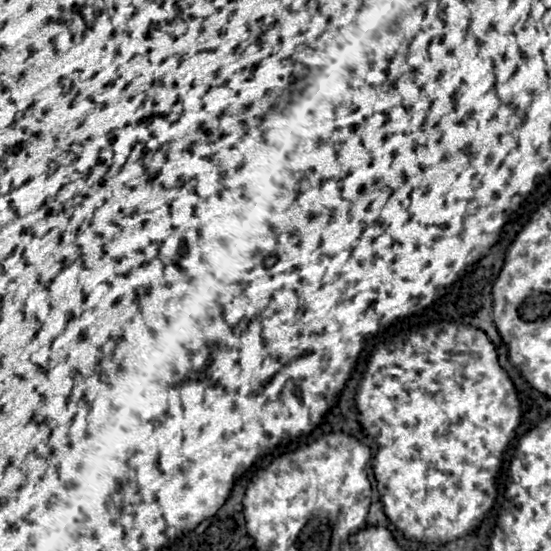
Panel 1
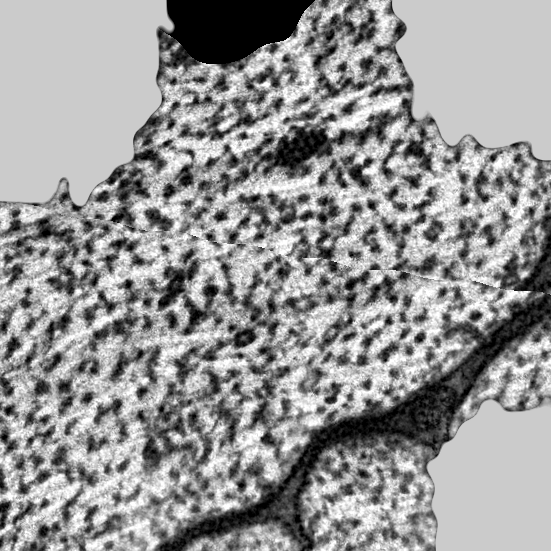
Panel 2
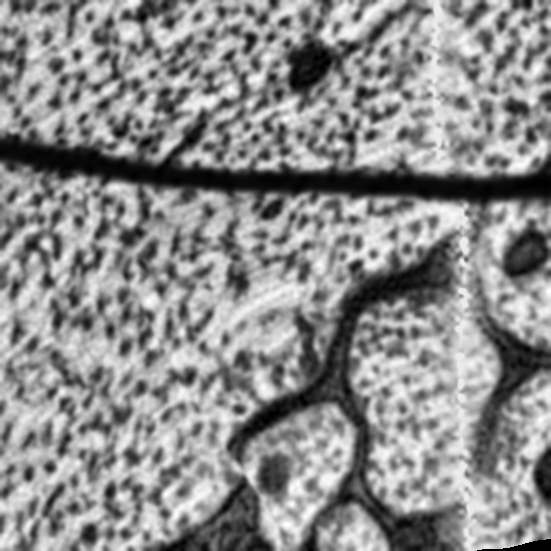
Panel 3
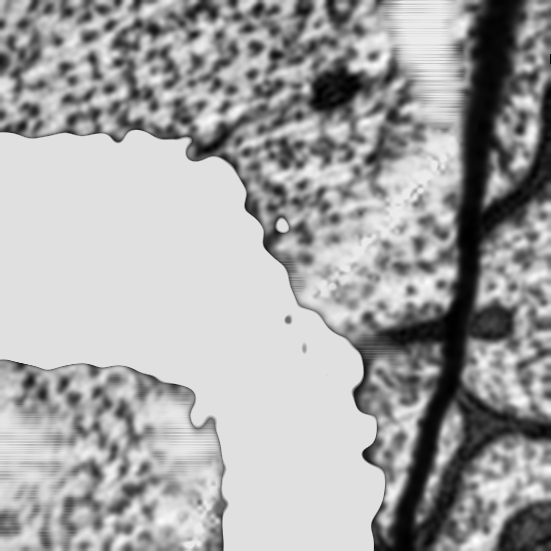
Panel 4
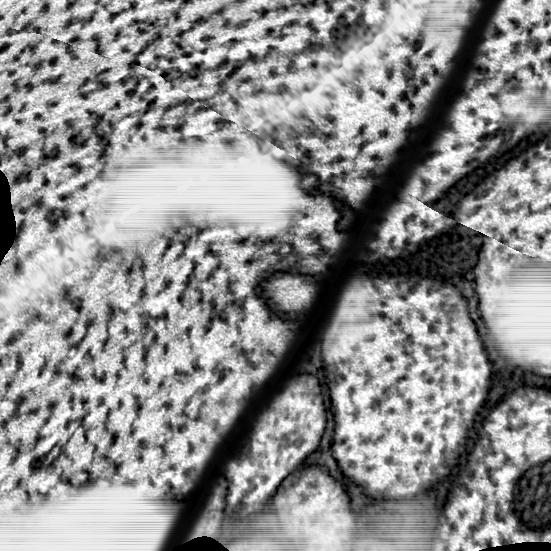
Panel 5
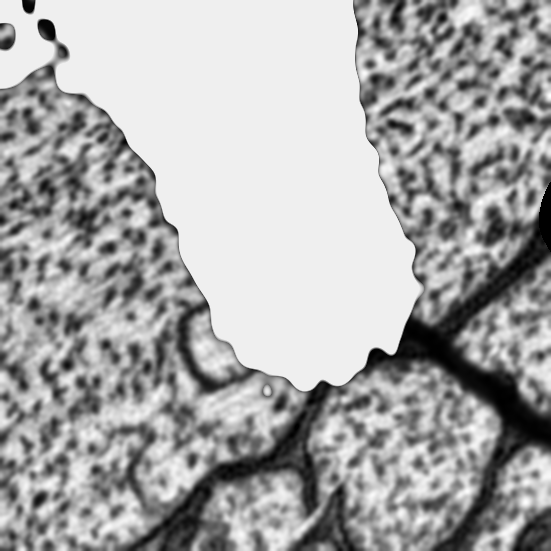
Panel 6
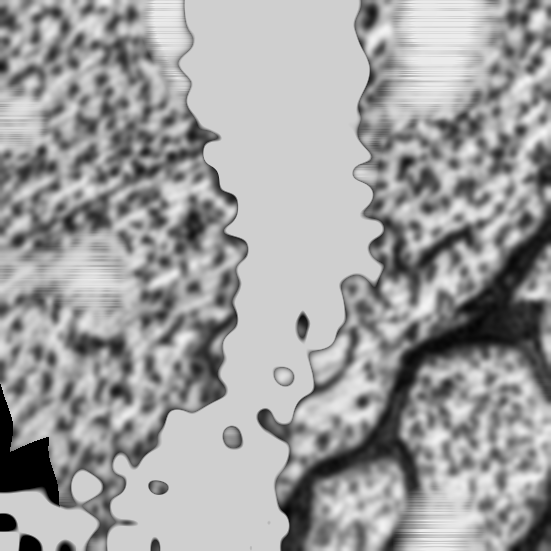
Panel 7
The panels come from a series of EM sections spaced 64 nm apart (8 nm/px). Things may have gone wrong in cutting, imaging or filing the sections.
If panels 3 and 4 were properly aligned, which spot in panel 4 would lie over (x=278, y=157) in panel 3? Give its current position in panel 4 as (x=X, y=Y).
(x=295, y=177)

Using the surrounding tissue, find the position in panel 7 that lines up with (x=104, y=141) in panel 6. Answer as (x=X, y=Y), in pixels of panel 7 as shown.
(x=119, y=176)

